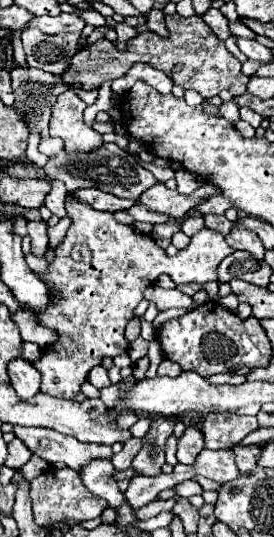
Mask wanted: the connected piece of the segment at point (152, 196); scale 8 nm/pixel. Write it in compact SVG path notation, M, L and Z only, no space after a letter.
M209 182L189 196L181 196L177 190L169 190L165 184L155 184L153 188L147 188L147 192L139 196L139 202L149 210L169 214L171 218L181 218L197 204L201 204L201 200L207 200L213 194L217 194L217 188Z

